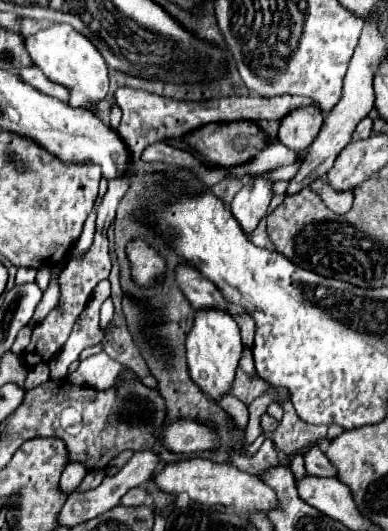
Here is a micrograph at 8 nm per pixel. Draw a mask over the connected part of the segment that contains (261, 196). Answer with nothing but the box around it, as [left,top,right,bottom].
[230,178,272,234]

